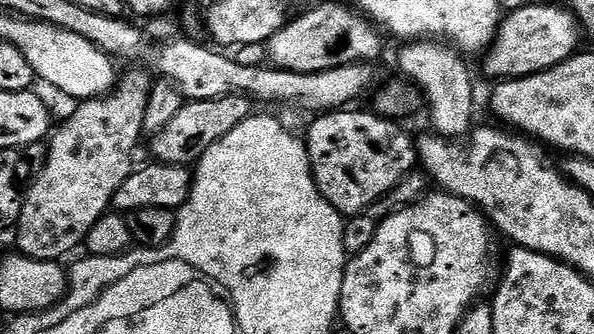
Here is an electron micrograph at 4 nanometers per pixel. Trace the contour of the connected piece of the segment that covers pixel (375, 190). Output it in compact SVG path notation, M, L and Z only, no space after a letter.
M337 110L315 117L308 128L306 143L312 163L312 177L318 190L347 218L378 202L409 172L417 167L416 140L399 128L395 119L369 112Z

